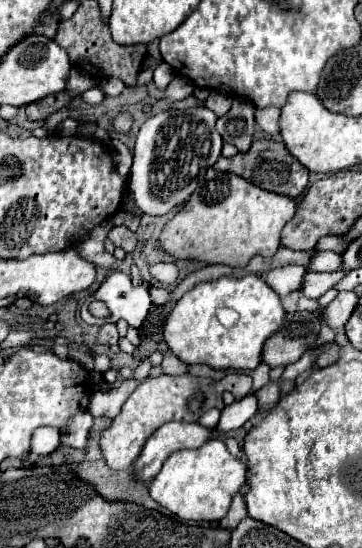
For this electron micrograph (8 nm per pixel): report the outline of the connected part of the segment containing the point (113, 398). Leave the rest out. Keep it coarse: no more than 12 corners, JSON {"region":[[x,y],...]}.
{"region":[[124,381],[118,389],[96,391],[88,411],[114,419],[138,383]]}

